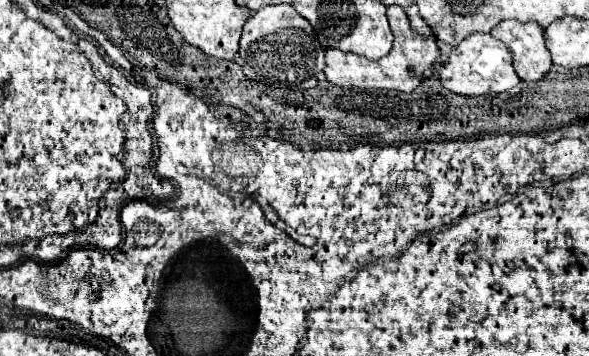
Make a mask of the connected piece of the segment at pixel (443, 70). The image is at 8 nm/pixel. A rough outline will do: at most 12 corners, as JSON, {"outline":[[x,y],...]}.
{"outline":[[492,35],[452,49],[438,79],[458,95],[502,93],[520,83]]}

